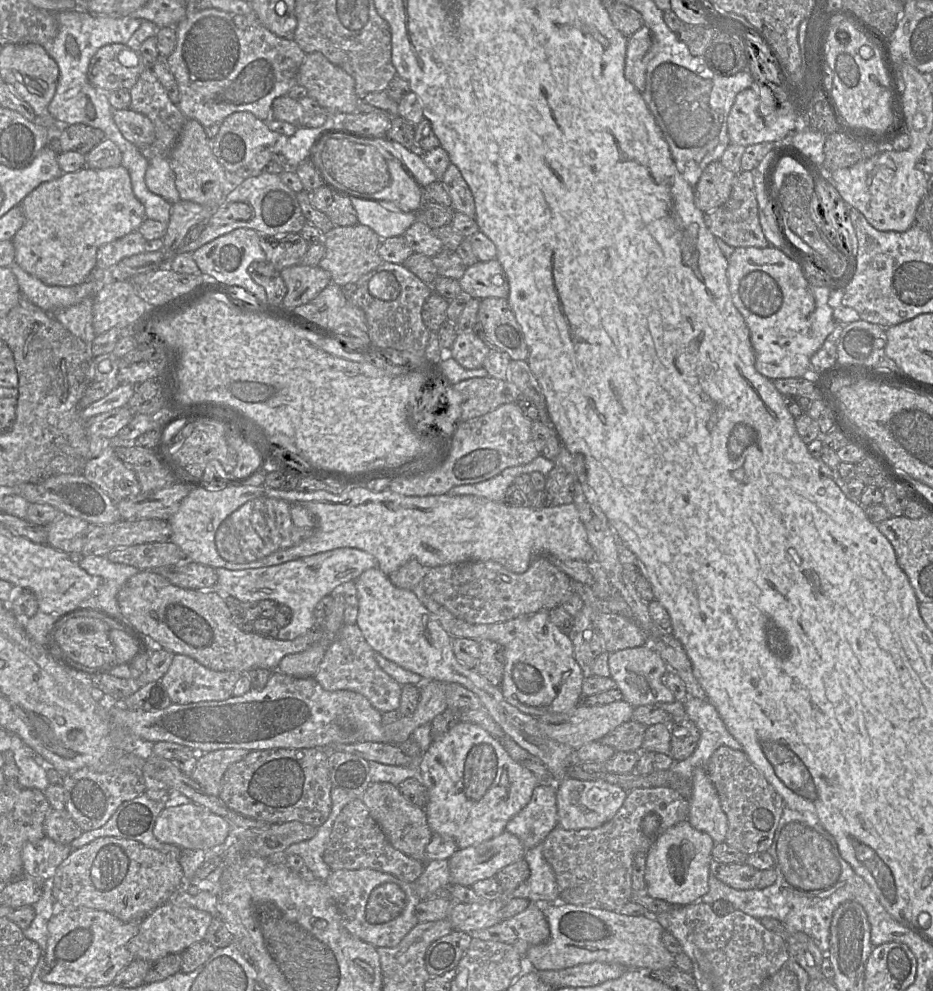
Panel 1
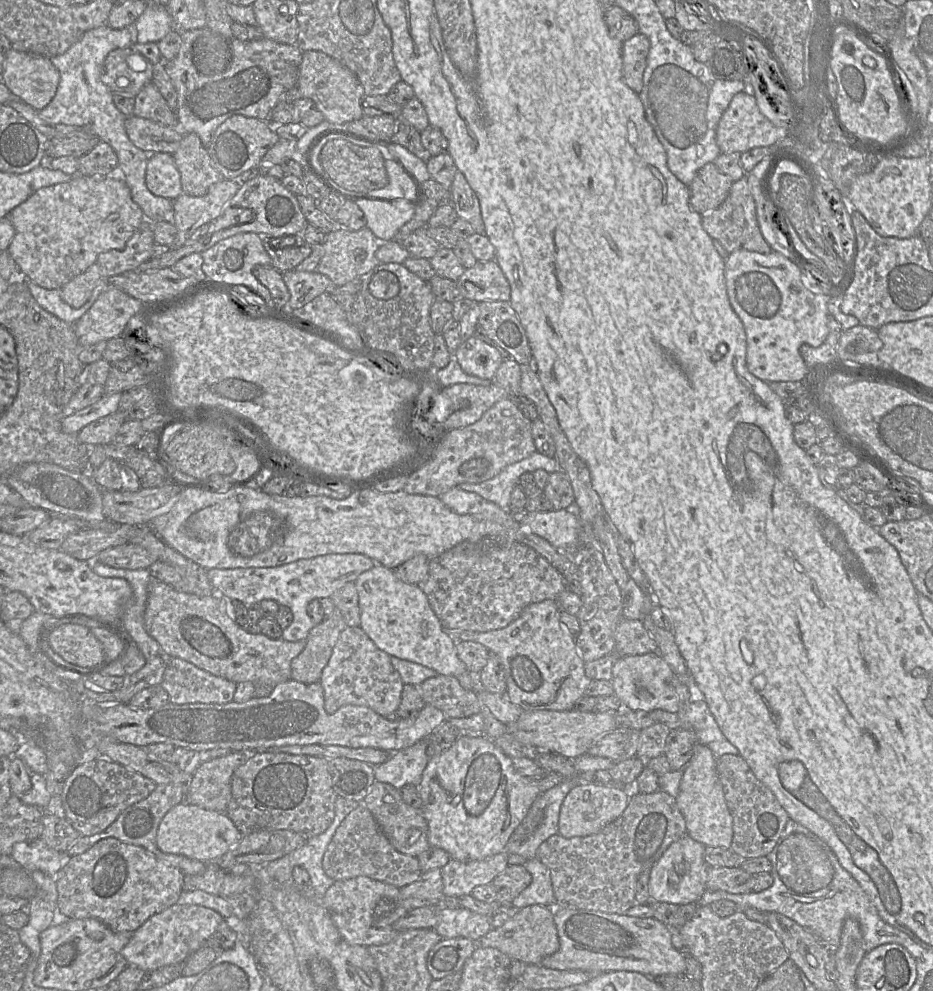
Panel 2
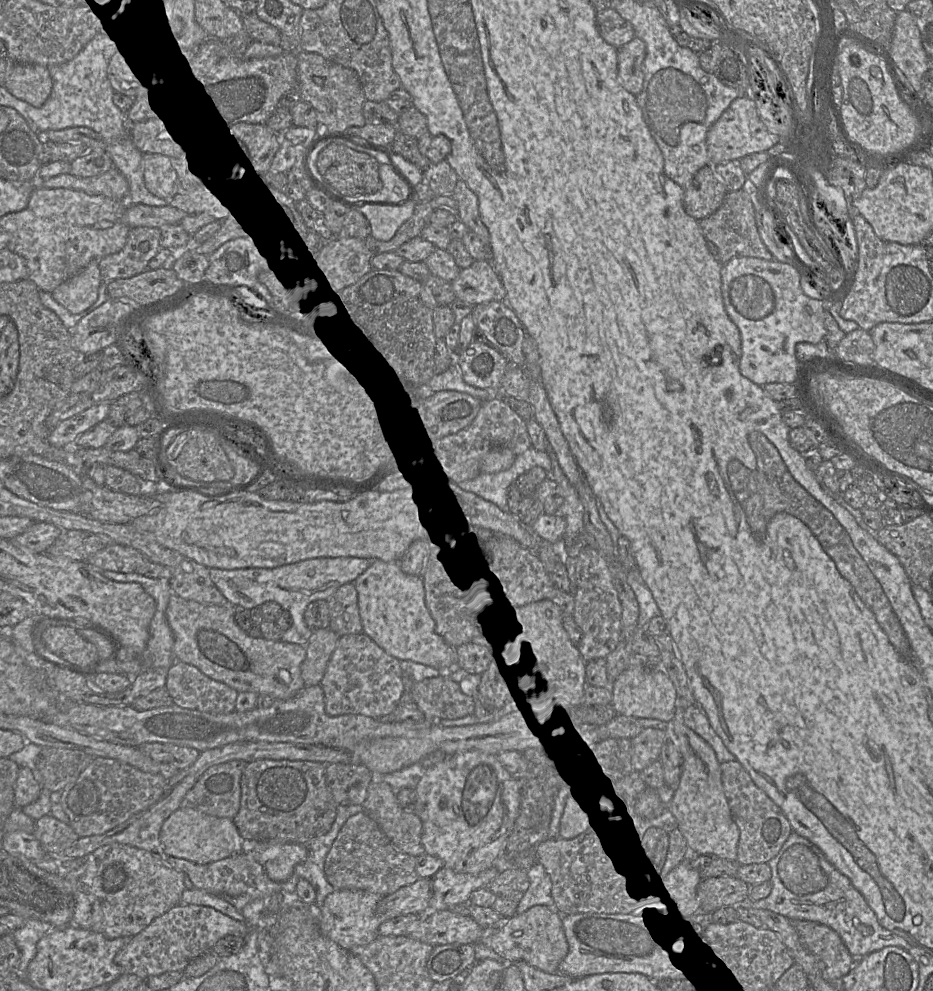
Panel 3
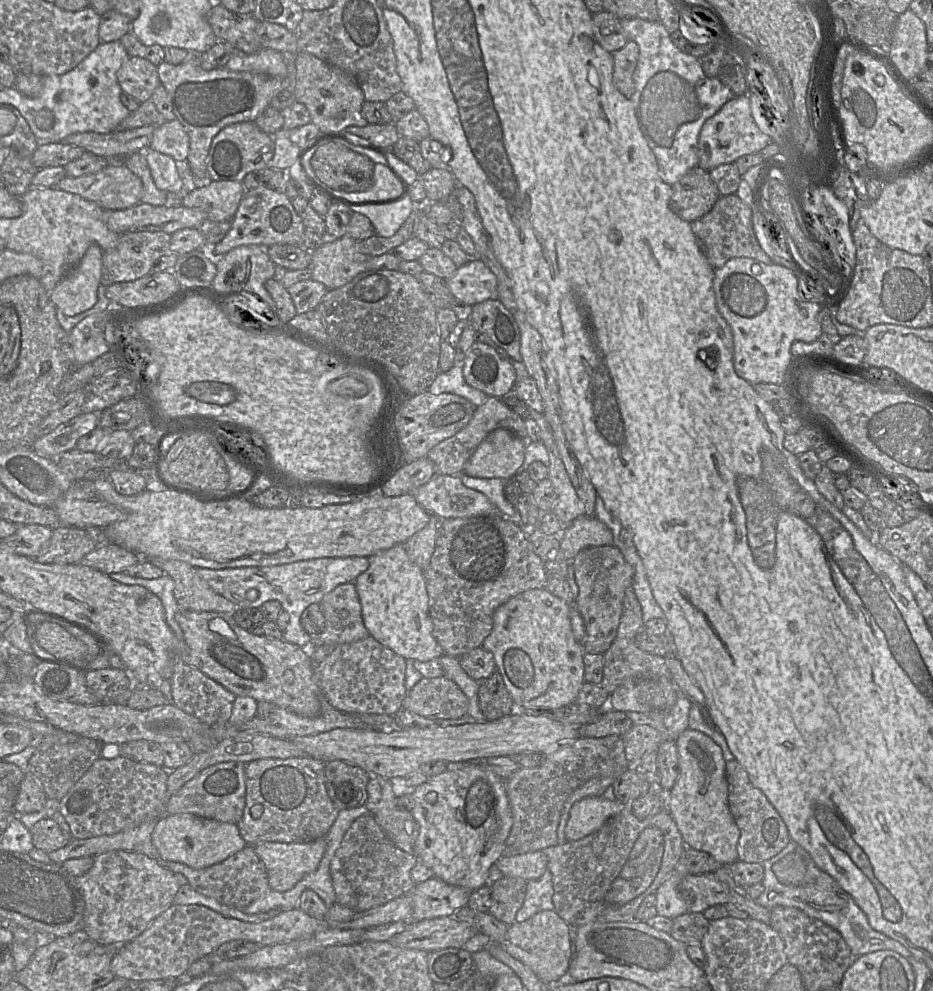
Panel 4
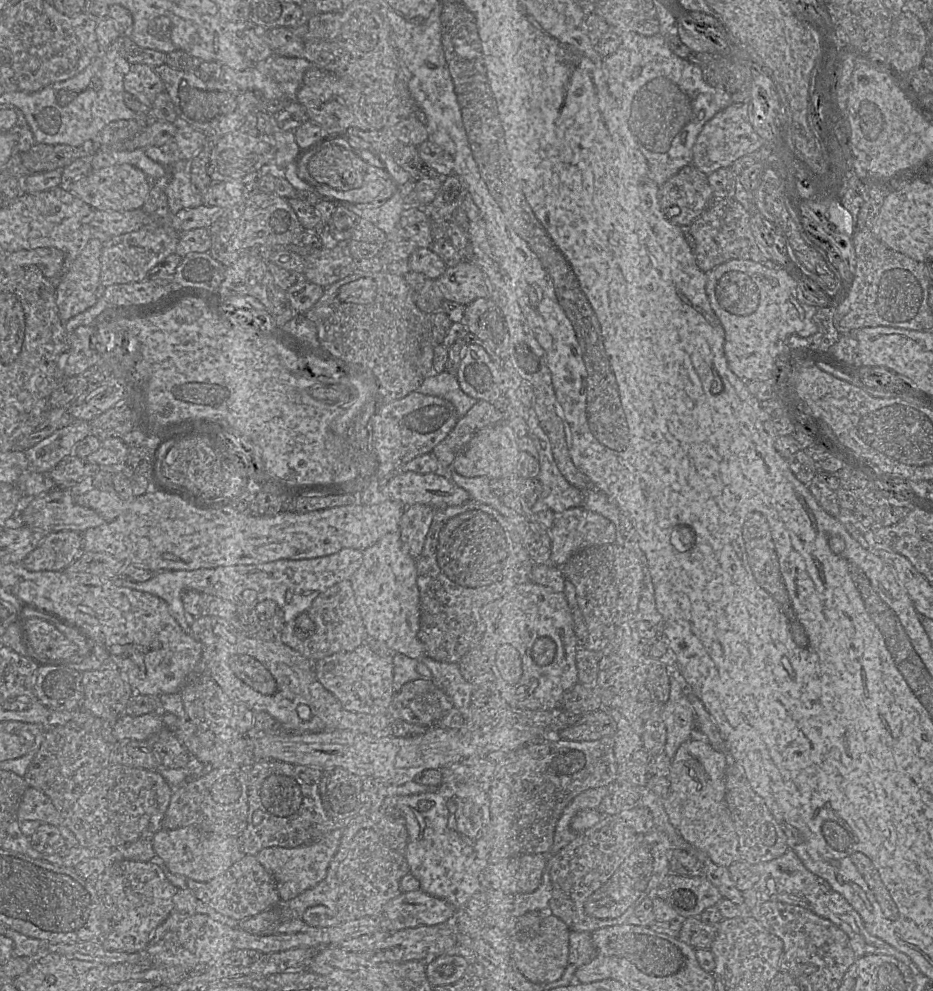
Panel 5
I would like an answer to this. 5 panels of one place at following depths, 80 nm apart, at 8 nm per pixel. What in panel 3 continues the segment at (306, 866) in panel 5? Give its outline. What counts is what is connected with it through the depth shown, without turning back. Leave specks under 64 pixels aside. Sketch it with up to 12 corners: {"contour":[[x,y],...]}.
{"contour":[[262,844],[258,862],[285,882],[304,862],[305,844]]}

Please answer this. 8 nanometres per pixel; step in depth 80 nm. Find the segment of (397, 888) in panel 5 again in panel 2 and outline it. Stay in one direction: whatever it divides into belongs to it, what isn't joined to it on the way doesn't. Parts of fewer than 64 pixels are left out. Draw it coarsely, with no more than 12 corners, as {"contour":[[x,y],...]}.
{"contour":[[363,803],[322,861],[333,881],[366,876],[399,889],[422,875]]}

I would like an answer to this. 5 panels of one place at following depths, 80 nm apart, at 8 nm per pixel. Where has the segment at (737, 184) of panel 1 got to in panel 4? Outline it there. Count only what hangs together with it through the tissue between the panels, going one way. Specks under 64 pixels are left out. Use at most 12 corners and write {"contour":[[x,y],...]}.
{"contour":[[720,196],[690,223],[714,269],[732,258],[772,259],[760,246],[752,208]]}

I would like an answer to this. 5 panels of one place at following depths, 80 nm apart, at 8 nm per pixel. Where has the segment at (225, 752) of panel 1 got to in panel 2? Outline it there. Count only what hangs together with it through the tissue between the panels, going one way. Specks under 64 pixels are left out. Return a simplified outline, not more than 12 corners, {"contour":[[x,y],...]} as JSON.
{"contour":[[248,754],[200,764],[183,802],[226,813],[233,772]]}

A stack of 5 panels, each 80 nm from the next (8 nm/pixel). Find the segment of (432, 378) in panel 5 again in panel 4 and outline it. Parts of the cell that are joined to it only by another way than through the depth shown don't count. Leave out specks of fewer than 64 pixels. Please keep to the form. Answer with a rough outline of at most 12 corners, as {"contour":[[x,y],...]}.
{"contour":[[457,362],[440,372],[427,392],[456,394],[474,406],[489,396],[466,383]]}

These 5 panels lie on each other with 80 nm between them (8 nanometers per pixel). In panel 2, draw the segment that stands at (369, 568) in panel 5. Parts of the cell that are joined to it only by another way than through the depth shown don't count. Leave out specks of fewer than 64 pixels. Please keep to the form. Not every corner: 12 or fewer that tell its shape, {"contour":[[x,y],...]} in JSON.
{"contour":[[375,566],[355,581],[362,630],[388,655],[456,677],[507,727],[422,585]]}

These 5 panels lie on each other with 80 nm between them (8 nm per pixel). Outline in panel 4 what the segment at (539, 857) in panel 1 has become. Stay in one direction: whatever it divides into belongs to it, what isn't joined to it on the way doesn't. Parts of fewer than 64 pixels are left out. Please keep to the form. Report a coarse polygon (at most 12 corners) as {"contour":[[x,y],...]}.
{"contour":[[547,869],[527,881],[515,922],[554,911],[552,875]]}

